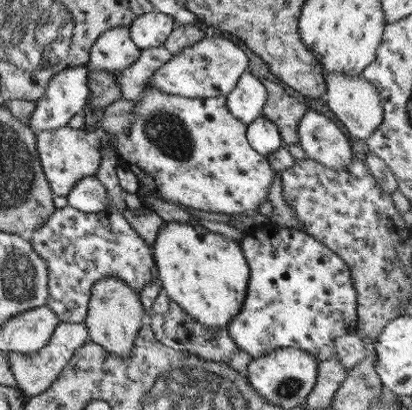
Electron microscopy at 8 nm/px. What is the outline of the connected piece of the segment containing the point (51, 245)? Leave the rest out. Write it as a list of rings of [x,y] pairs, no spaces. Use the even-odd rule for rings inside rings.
[[[66,205],[54,209],[46,221],[32,231],[28,241],[34,252],[46,262],[48,298],[45,305],[52,309],[59,322],[84,322],[90,287],[106,275],[118,277],[134,292],[140,292],[154,275],[150,246],[117,212],[83,213]]]

